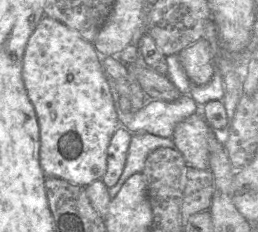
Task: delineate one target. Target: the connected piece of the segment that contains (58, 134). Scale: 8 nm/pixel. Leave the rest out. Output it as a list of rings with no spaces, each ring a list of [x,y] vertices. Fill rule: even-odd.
[[[48,16],[40,20],[27,41],[22,57],[21,79],[35,114],[39,166],[44,177],[61,178],[87,187],[96,180],[102,180],[106,173],[108,146],[119,127],[119,119],[101,58],[93,43]]]

